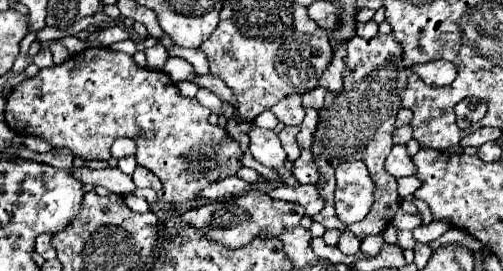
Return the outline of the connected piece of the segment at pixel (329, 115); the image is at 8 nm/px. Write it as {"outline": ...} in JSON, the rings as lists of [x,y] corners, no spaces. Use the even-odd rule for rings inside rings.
{"outline":[[[393,33],[389,35],[377,35],[373,39],[365,39],[355,35],[347,43],[347,69],[345,69],[345,83],[341,93],[327,93],[325,105],[319,111],[319,127],[315,131],[313,141],[313,157],[319,165],[319,183],[317,189],[321,197],[325,199],[325,207],[319,215],[313,219],[319,221],[325,229],[339,229],[339,231],[353,231],[359,241],[363,241],[369,235],[379,235],[387,229],[391,219],[395,217],[399,209],[399,195],[397,195],[397,181],[391,177],[383,163],[393,147],[393,131],[395,131],[395,119],[401,109],[401,93],[407,85],[409,75],[419,75],[429,85],[449,85],[455,79],[455,65],[437,61],[437,63],[425,63],[425,65],[403,65],[403,47],[395,41]],[[345,161],[363,161],[375,181],[377,193],[373,209],[367,213],[367,217],[359,223],[345,225],[335,215],[333,207],[333,193],[335,193],[335,167]]]}

